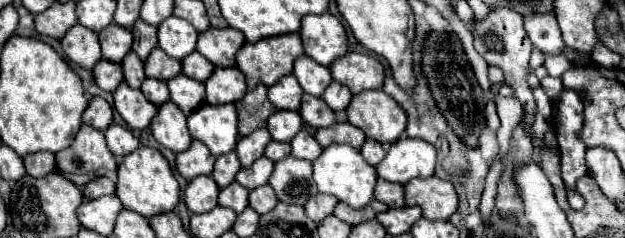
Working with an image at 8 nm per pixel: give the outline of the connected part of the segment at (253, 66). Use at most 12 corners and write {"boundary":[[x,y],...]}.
{"boundary":[[298,33],[246,43],[236,67],[248,89],[290,75],[304,47]]}

